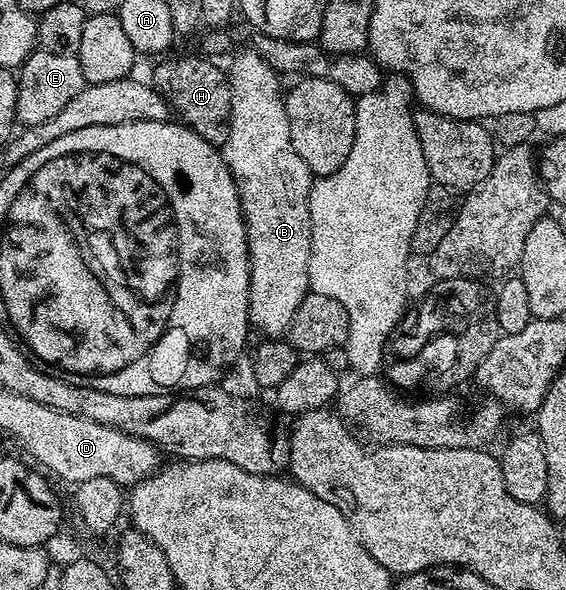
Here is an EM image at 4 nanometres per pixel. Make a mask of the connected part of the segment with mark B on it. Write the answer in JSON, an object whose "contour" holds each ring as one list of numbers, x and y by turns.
{"contour":[[256,50,239,52,227,65,228,86,231,87,231,109,228,139,223,146,225,164,236,179,241,200,241,214,245,216,245,234,249,244,249,324,269,339,288,334,291,319,299,303,303,303,309,287,309,188,314,178,291,143,290,121,286,113,284,90,280,76]]}

